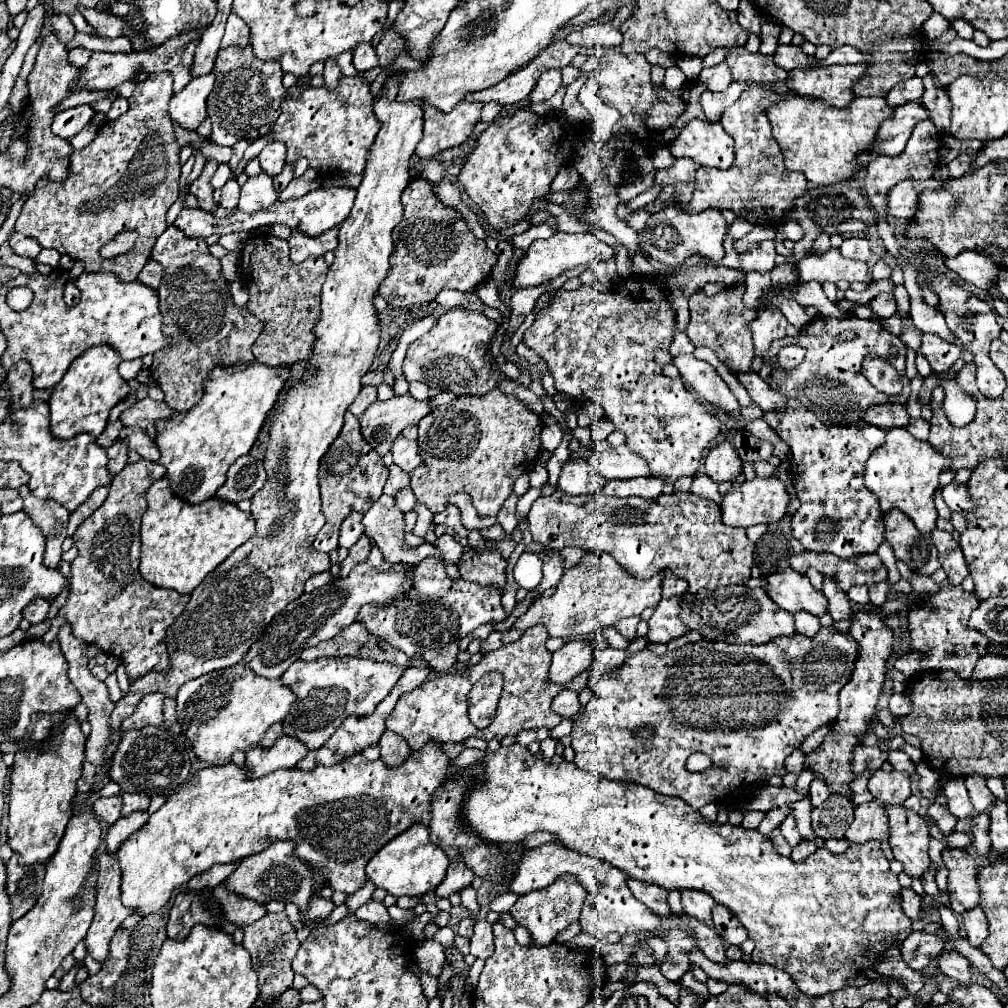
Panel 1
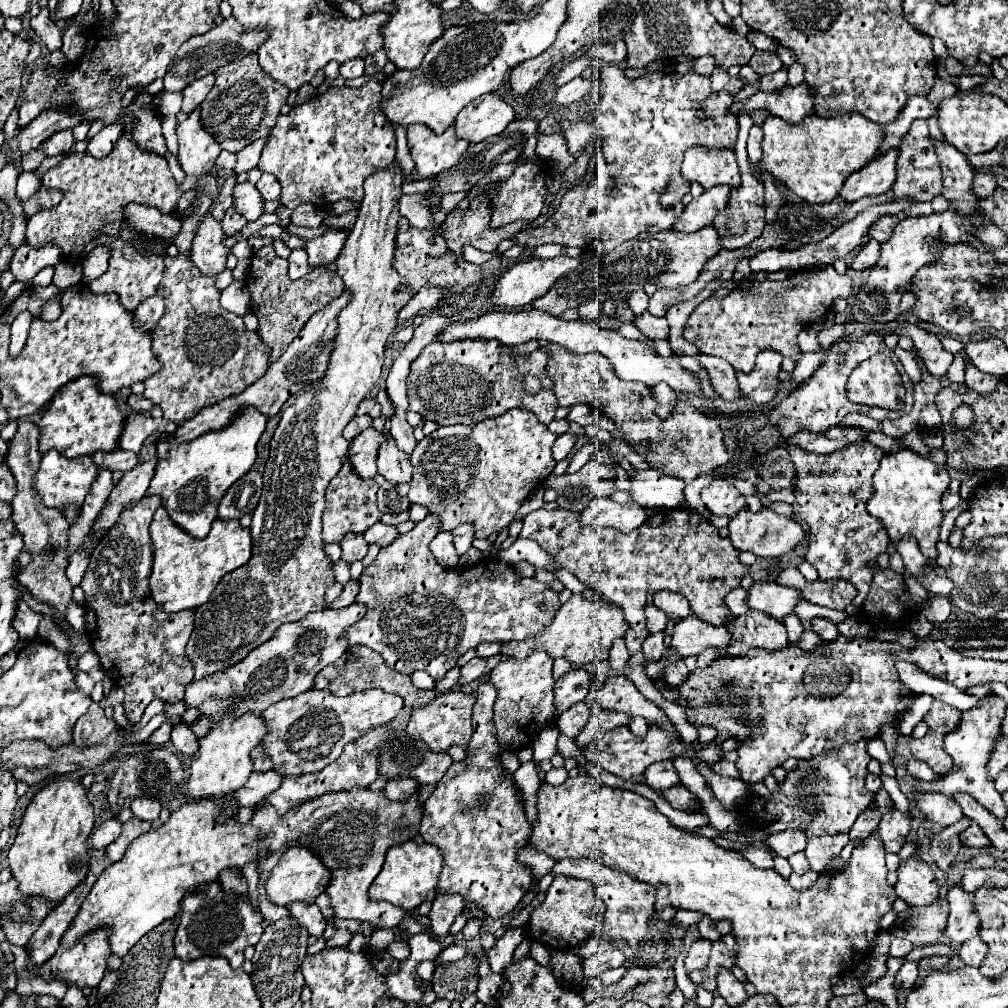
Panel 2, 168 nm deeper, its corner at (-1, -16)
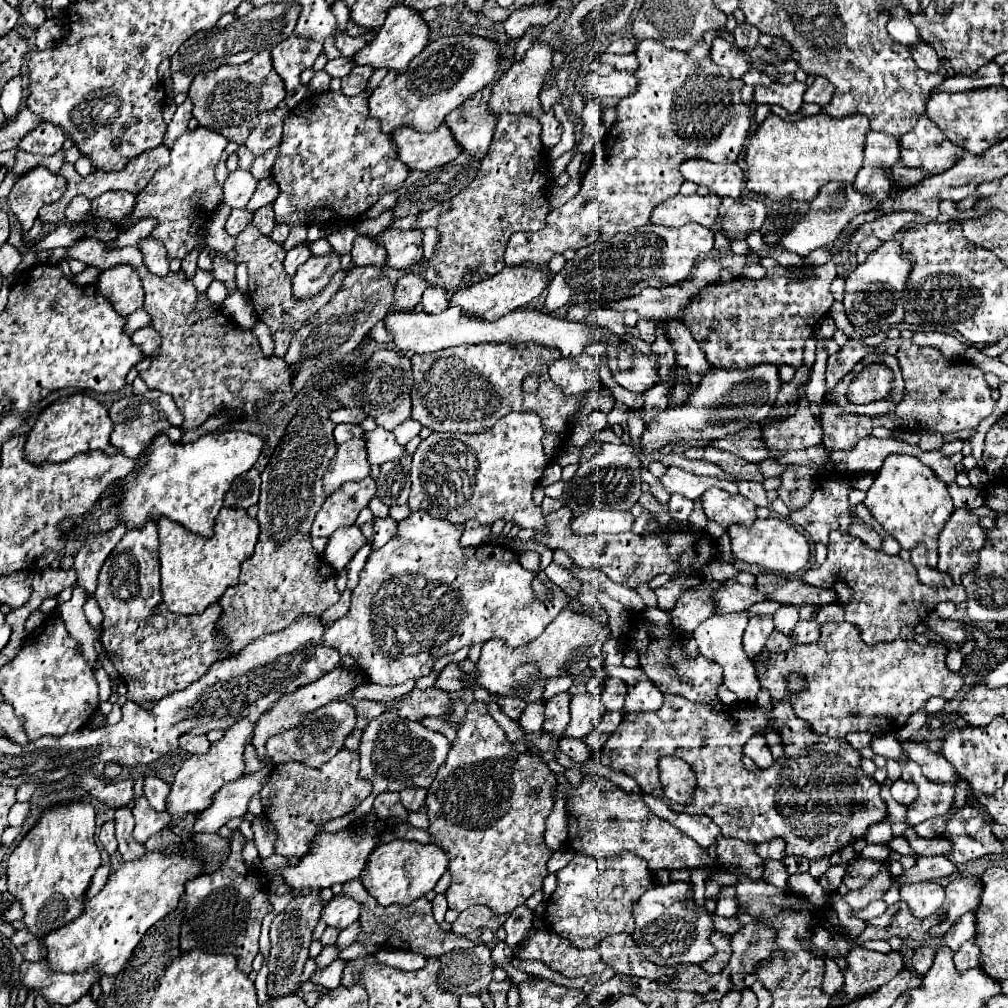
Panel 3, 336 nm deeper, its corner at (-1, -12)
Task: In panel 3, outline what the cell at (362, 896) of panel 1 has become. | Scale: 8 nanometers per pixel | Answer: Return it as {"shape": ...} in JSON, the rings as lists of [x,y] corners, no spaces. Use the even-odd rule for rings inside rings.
{"shape":[[[325,946],[323,952],[315,958],[317,970],[323,970],[323,968],[329,966],[333,960],[337,960],[337,954],[339,954],[339,948],[337,948],[337,946]]]}

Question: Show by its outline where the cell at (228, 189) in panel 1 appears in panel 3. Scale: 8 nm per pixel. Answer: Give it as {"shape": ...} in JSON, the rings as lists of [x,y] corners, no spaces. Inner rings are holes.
{"shape":[[[233,210],[229,220],[225,222],[225,230],[227,230],[227,234],[237,236],[239,232],[243,232],[243,228],[247,224],[251,224],[251,220],[253,220],[253,214],[249,210]]]}

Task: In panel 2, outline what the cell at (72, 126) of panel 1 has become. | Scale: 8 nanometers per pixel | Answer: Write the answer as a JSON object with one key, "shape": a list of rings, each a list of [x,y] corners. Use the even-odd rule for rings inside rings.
{"shape":[[[59,130],[45,142],[43,150],[45,150],[47,156],[57,156],[57,154],[69,152],[73,148],[73,144],[75,144],[73,130]]]}

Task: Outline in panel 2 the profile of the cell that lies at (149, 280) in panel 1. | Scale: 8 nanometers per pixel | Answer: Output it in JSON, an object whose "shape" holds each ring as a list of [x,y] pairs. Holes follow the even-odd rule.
{"shape":[[[153,294],[149,298],[145,298],[137,310],[135,310],[135,316],[137,316],[137,324],[139,328],[147,328],[147,330],[153,330],[155,324],[159,322],[159,318],[163,316],[163,298],[159,294]]]}

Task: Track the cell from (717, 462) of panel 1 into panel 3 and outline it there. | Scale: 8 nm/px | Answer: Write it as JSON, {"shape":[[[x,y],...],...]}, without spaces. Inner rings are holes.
{"shape":[[[709,488],[703,494],[703,510],[705,516],[717,522],[721,528],[729,528],[731,524],[751,526],[755,522],[755,504],[741,494],[729,494],[719,488]]]}

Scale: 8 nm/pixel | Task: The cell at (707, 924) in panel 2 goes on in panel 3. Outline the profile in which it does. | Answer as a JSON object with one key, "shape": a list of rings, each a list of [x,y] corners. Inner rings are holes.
{"shape":[[[713,916],[713,920],[715,920],[715,928],[723,934],[737,934],[743,928],[743,924],[737,920],[737,916],[731,916],[731,918]]]}

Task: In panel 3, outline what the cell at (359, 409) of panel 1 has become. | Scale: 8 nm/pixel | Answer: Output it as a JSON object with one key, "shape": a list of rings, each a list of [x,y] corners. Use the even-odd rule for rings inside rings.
{"shape":[[[339,424],[339,426],[335,426],[335,432],[333,434],[335,434],[335,442],[337,444],[343,444],[343,442],[347,442],[351,438],[365,436],[363,428],[361,426],[353,426],[353,424]]]}

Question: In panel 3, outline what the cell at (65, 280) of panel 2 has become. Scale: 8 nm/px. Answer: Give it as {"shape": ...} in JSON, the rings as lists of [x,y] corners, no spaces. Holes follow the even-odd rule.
{"shape":[[[87,268],[85,272],[75,274],[73,282],[77,282],[77,284],[95,284],[97,276],[99,276],[99,270],[97,270],[97,268]]]}

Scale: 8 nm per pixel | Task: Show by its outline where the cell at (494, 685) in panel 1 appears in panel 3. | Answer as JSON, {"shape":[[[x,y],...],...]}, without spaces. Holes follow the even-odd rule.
{"shape":[[[471,702],[471,704],[467,706],[467,714],[465,714],[463,722],[461,722],[459,728],[457,728],[457,738],[451,742],[451,750],[449,750],[449,754],[447,754],[447,760],[445,760],[443,766],[439,766],[439,772],[437,772],[433,784],[431,784],[429,792],[427,792],[427,816],[429,816],[429,820],[431,820],[429,834],[435,838],[437,846],[447,852],[447,856],[449,856],[449,872],[453,874],[453,884],[451,884],[449,890],[445,892],[451,910],[463,912],[463,910],[467,910],[467,908],[473,906],[473,904],[485,904],[485,906],[491,908],[491,912],[493,912],[495,916],[499,916],[499,914],[509,914],[509,912],[513,912],[517,906],[525,904],[527,898],[529,898],[533,892],[537,892],[537,890],[543,888],[543,880],[545,880],[545,876],[547,876],[547,862],[549,862],[549,858],[553,856],[553,850],[545,844],[545,820],[547,820],[547,816],[553,812],[553,790],[555,790],[555,784],[557,784],[555,774],[547,768],[547,764],[543,764],[543,758],[541,758],[539,754],[531,754],[531,752],[521,752],[521,754],[519,754],[519,752],[513,750],[513,744],[509,742],[509,738],[507,738],[507,734],[503,732],[503,728],[501,728],[501,726],[491,718],[491,714],[487,712],[487,704],[483,704],[483,702]],[[533,788],[539,788],[539,798],[531,794]]]}

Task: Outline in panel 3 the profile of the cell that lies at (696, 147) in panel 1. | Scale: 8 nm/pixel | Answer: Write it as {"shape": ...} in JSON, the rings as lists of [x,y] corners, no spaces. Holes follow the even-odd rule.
{"shape":[[[687,160],[687,164],[681,164],[681,174],[685,180],[703,184],[721,198],[739,198],[745,182],[737,164],[711,164],[707,160]]]}

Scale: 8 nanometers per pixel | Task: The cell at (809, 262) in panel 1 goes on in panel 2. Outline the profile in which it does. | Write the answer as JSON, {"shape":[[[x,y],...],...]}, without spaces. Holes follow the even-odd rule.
{"shape":[[[832,265],[799,270],[787,280],[741,282],[723,300],[707,298],[691,312],[685,324],[685,340],[695,344],[705,356],[727,360],[737,372],[751,372],[755,356],[761,350],[773,348],[783,356],[799,360],[797,334],[823,316],[835,298],[849,298],[855,286],[847,274],[839,274]]]}

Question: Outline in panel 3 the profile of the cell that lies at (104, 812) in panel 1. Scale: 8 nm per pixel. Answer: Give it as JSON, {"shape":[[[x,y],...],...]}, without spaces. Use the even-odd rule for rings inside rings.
{"shape":[[[105,822],[101,826],[101,830],[99,830],[99,842],[101,842],[101,846],[109,854],[117,852],[117,838],[115,838],[115,824],[113,822]]]}

